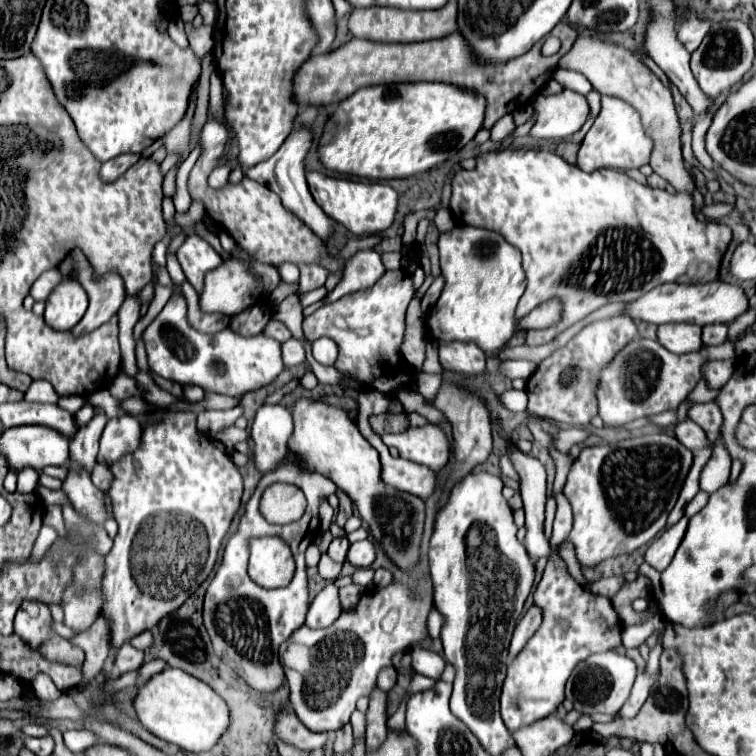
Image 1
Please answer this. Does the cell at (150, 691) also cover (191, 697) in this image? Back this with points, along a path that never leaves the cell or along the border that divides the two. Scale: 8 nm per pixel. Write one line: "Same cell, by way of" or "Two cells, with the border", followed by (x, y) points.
Same cell, by way of (171, 695)

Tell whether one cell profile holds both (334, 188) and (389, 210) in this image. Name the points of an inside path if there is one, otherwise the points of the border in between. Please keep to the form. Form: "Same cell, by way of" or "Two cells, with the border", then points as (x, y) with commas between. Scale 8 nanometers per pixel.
Same cell, by way of (334, 199), (348, 201)

